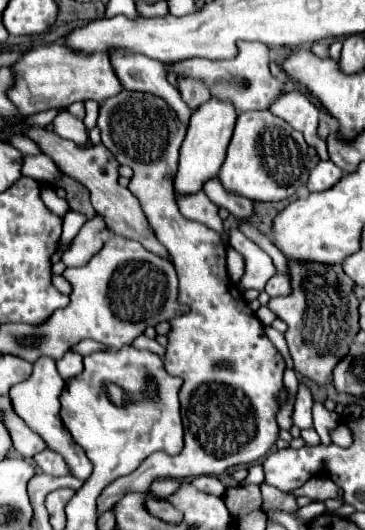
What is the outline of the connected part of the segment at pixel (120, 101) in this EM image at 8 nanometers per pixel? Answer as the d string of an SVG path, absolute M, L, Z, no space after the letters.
M122 90L120 94L104 100L100 104L98 128L102 130L102 144L116 156L120 164L126 164L134 170L130 180L130 192L140 200L148 222L152 224L158 240L168 248L178 278L180 278L180 294L178 302L188 306L186 314L180 314L170 320L168 332L168 346L164 356L166 372L172 376L184 378L184 386L180 390L180 406L182 406L182 422L184 422L184 450L178 456L168 456L164 452L150 454L132 474L116 478L110 482L98 502L98 514L110 510L124 494L128 492L146 492L150 482L156 478L194 478L202 474L222 474L230 466L250 464L248 460L256 462L258 458L266 456L272 444L278 440L280 426L276 422L276 414L280 410L278 392L282 390L282 374L286 370L284 356L274 348L274 344L264 334L264 324L258 316L248 308L246 300L238 292L236 284L228 278L226 272L226 250L220 236L210 230L208 226L188 220L180 214L174 190L172 190L172 174L176 174L178 166L178 152L182 140L186 136L186 126L176 118L174 110L158 96L144 94L144 92L128 92Z

